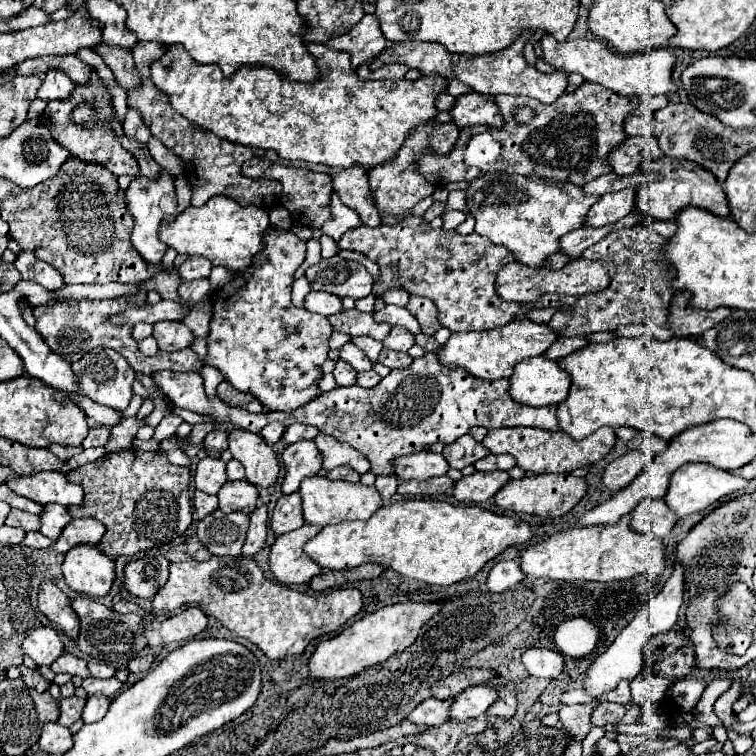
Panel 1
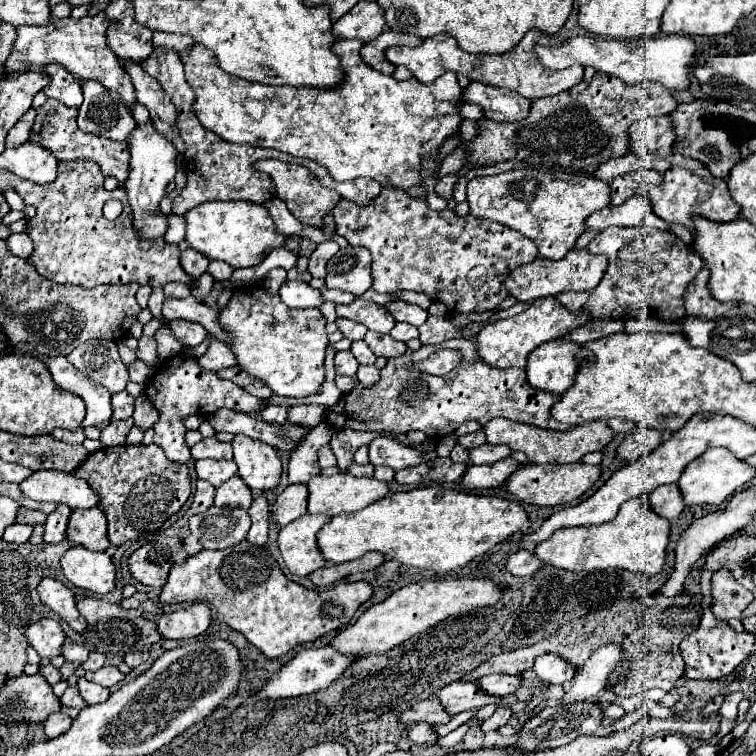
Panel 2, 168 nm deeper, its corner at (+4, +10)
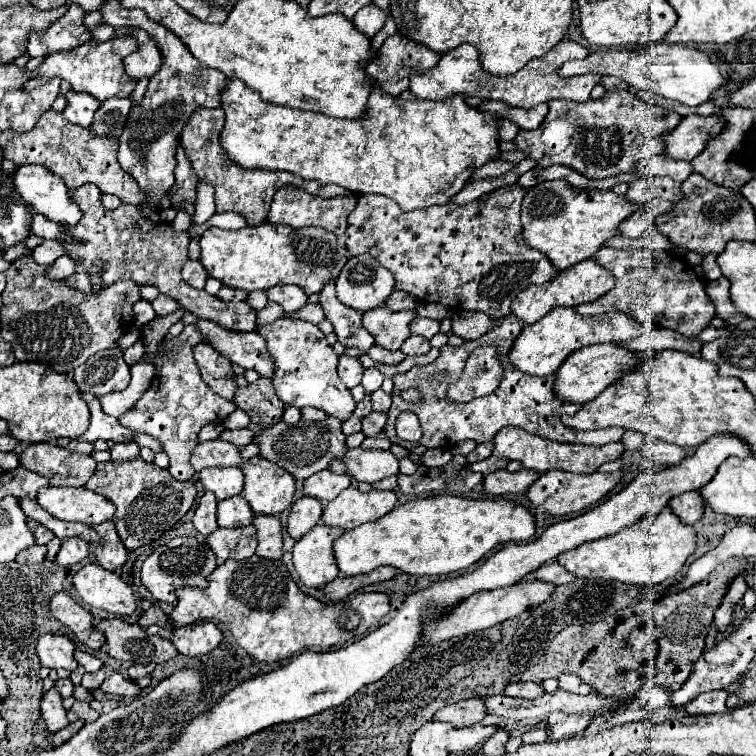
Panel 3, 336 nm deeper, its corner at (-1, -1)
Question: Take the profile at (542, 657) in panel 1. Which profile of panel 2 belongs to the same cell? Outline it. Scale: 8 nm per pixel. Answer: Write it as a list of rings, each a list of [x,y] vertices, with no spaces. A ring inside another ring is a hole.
[[[541,654],[535,658],[535,664],[531,668],[541,680],[549,682],[549,684],[563,684],[565,680],[571,680],[573,678],[573,668],[567,666],[567,662],[557,656],[557,654]]]

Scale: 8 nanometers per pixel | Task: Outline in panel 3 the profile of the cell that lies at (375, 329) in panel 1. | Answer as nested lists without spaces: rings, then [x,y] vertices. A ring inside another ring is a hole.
[[[378,307],[364,313],[364,327],[374,337],[376,345],[398,351],[402,343],[412,335],[410,323],[416,317],[416,311],[390,311],[386,307]]]

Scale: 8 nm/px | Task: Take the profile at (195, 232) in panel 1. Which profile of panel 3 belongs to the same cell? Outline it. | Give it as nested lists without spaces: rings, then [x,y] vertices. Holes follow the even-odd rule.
[[[262,223],[258,227],[244,227],[236,231],[212,227],[200,237],[200,247],[200,261],[206,271],[212,277],[220,279],[224,285],[232,289],[244,289],[246,293],[286,283],[302,287],[306,295],[320,293],[324,285],[338,279],[342,267],[348,261],[346,245],[340,245],[338,237],[322,227],[292,229],[272,223]]]

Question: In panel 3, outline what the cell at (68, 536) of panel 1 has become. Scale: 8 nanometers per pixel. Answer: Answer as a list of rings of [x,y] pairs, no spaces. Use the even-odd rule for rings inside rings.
[[[106,521],[98,527],[94,527],[96,533],[106,541],[106,545],[90,545],[90,549],[94,551],[96,555],[96,561],[98,565],[102,565],[104,569],[108,571],[120,571],[122,565],[128,561],[128,549],[124,547],[124,543],[120,541],[116,529],[114,529],[114,523],[112,521]]]

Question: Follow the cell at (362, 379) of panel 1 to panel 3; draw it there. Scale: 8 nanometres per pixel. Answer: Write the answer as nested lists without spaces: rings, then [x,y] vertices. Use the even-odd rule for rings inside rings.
[[[378,389],[378,391],[372,393],[372,407],[374,407],[374,411],[388,413],[388,409],[390,409],[390,401],[392,401],[390,395],[384,393],[382,389]]]

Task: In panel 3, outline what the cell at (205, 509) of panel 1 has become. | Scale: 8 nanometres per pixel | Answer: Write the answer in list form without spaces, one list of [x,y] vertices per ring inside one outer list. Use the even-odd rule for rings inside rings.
[[[206,491],[202,497],[200,497],[200,503],[194,511],[194,517],[192,517],[192,523],[194,527],[198,529],[200,535],[210,535],[218,529],[218,523],[216,523],[216,505],[218,505],[218,499],[216,495],[212,495],[210,491]]]

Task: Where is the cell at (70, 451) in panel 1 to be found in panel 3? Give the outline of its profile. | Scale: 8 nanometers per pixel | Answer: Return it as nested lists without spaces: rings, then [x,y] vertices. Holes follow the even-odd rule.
[[[58,439],[56,445],[64,447],[68,451],[76,451],[76,453],[92,453],[94,451],[94,443],[84,443],[78,439]]]

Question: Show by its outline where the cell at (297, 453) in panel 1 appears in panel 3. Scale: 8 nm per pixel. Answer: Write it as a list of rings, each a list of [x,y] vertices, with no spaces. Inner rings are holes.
[[[318,471],[310,479],[304,481],[304,493],[328,503],[348,485],[350,485],[350,477],[336,475],[332,471]]]

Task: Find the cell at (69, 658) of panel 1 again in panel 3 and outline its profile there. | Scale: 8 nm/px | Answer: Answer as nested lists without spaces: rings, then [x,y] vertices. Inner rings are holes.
[[[76,651],[76,661],[78,661],[86,671],[90,671],[90,673],[98,671],[98,669],[104,665],[98,657],[94,657],[94,655],[86,653],[86,651]]]

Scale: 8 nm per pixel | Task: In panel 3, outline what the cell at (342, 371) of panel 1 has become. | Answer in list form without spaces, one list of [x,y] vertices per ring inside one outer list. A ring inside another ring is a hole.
[[[342,355],[342,357],[340,357],[338,375],[340,375],[340,379],[344,381],[344,385],[346,385],[348,389],[360,385],[362,373],[364,373],[364,367],[362,367],[362,363],[360,363],[358,357],[348,357],[348,355]]]

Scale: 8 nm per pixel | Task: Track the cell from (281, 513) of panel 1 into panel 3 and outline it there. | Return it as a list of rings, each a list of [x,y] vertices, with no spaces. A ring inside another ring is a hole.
[[[302,497],[292,505],[290,517],[288,517],[288,533],[292,539],[304,537],[322,517],[324,505],[320,499],[314,497]]]

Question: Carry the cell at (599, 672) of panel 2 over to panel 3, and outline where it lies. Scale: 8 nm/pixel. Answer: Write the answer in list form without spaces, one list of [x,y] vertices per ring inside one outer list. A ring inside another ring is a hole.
[[[554,713],[548,717],[546,727],[548,727],[548,741],[562,741],[568,739],[572,735],[582,733],[592,719],[586,719],[586,715],[562,715],[562,713]]]

